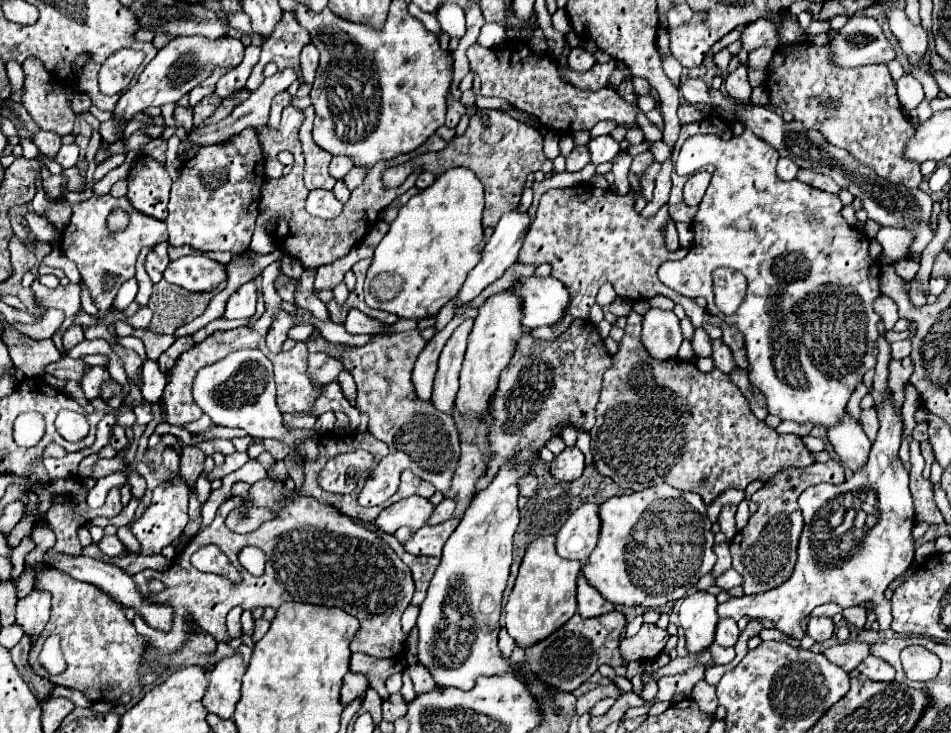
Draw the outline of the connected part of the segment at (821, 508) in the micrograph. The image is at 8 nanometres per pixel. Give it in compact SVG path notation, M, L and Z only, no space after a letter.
M892 397L878 405L876 411L880 429L864 467L842 485L822 483L808 487L800 495L798 503L804 515L804 529L792 577L768 593L728 599L718 605L720 619L770 619L778 631L802 639L800 621L818 605L838 603L840 607L852 607L864 605L866 599L870 599L876 603L880 629L890 629L890 601L884 597L884 591L914 561L912 527L916 521L908 489L908 471L898 457L902 421L894 411Z

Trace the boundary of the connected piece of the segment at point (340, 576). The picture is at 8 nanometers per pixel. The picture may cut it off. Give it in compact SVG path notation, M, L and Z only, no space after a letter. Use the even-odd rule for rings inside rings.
M262 479L252 485L250 493L252 493L254 501L262 507L276 507L276 519L266 521L260 529L252 531L250 535L236 535L224 525L228 511L234 509L236 505L240 505L238 497L230 497L230 499L226 499L224 505L218 507L214 521L206 529L200 529L200 533L194 535L168 571L146 569L146 571L134 575L145 599L156 603L170 603L174 609L174 621L170 633L150 629L142 617L136 614L133 624L138 635L144 637L148 653L150 653L142 661L142 665L150 667L150 671L140 677L142 687L150 687L166 671L162 657L166 657L166 655L172 657L172 655L176 655L176 651L182 649L186 635L188 635L186 631L190 629L186 625L186 613L202 631L210 633L216 641L228 643L230 635L226 631L226 615L236 605L242 609L248 609L248 611L252 611L256 607L278 609L286 601L340 607L346 613L358 617L358 621L360 621L360 631L356 633L356 639L350 643L352 651L362 651L362 653L368 653L372 657L382 657L382 659L400 659L402 657L408 633L402 631L400 617L402 617L404 609L410 605L412 595L414 595L412 573L408 571L408 567L388 547L388 543L384 543L384 539L380 539L374 531L370 531L362 523L356 523L356 521L340 515L336 509L318 503L314 497L296 495L294 499L288 499L286 509L280 509L276 501L282 499L282 493L280 493L282 489L284 489L284 483L272 483L270 479ZM208 543L218 545L228 555L232 565L242 573L244 583L232 585L224 577L218 577L212 573L202 573L192 567L190 555ZM246 545L256 545L258 549L262 549L266 553L268 561L266 561L266 573L262 577L250 575L240 565L238 553ZM196 579L198 579L198 587L188 585ZM158 583L164 583L166 587L160 589ZM150 591L151 594L162 592L157 596L148 596Z

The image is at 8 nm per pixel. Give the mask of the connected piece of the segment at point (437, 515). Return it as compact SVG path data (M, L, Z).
M444 499L440 505L434 507L434 513L430 515L426 525L438 525L438 523L448 521L452 517L452 513L454 513L454 507L456 507L456 503L452 503L452 499Z

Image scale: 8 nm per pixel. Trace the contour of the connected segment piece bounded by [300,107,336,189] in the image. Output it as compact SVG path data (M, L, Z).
M308 107L304 111L304 123L300 127L300 141L302 151L306 157L306 169L304 169L304 183L308 189L332 189L334 179L328 175L328 165L332 161L332 155L320 149L312 141L312 121L314 121L314 107Z

